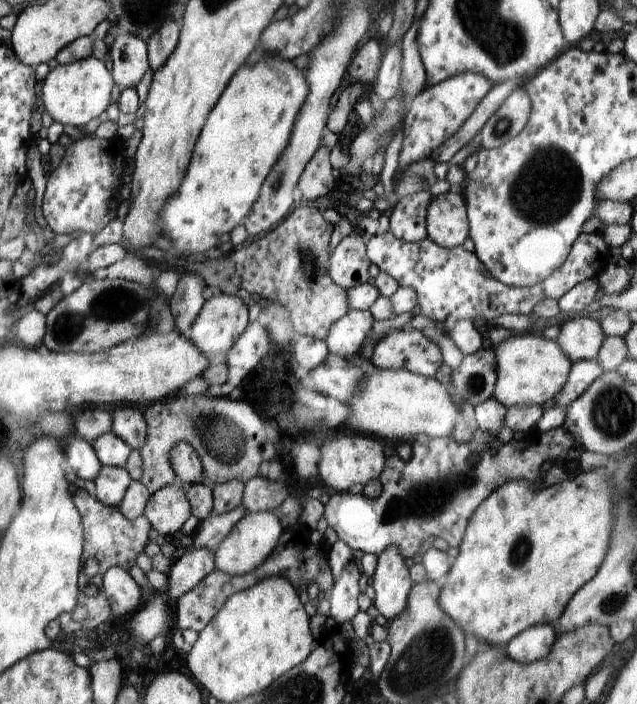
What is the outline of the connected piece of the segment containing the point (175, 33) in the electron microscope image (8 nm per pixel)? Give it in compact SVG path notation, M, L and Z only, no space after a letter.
M168 21L147 40L149 62L154 72L164 67L171 57L178 44L179 32L180 28L176 21Z

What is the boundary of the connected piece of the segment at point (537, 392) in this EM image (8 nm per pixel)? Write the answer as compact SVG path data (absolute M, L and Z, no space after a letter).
M521 332L520 336L512 335L493 346L493 349L498 363L498 376L492 397L506 409L516 405L542 407L548 400L555 398L570 376L571 359L564 354L559 343L541 338L540 334Z

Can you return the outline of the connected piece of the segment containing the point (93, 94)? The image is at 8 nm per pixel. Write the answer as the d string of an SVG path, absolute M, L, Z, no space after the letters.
M88 57L83 61L58 65L50 71L41 83L42 102L45 112L52 116L52 120L63 125L75 127L86 126L92 118L100 116L110 104L110 92L114 88L114 81L106 65L96 57Z

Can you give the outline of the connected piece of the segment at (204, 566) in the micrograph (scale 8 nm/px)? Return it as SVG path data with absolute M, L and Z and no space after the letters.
M194 548L184 552L171 566L167 576L167 590L170 600L176 602L177 598L188 594L215 569L215 553L207 548Z

